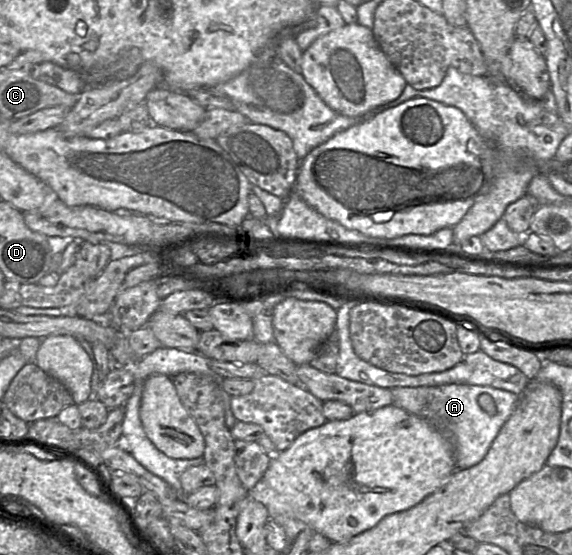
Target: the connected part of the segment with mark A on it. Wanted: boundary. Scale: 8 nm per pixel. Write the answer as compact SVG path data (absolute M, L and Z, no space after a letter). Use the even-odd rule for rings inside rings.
M445 384L441 386L394 387L391 388L393 404L411 414L426 419L446 434L454 446L456 467L467 469L480 463L497 437L504 423L519 403L515 393L491 386L471 384ZM488 394L495 402L497 412L491 416L478 404L478 397Z

